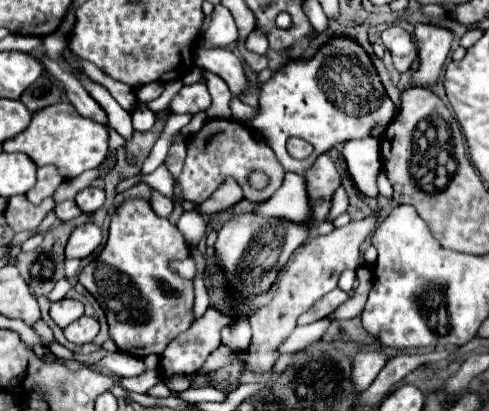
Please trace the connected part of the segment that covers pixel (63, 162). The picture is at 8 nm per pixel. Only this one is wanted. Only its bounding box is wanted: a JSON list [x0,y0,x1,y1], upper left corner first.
[4,102,108,178]

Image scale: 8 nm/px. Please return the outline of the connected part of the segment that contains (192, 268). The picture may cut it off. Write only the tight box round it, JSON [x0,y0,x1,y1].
[174,256,198,280]

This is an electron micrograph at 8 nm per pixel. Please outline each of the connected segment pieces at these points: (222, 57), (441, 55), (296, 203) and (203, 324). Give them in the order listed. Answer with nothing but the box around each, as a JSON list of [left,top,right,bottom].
[[194,48,248,96],[412,24,454,86],[254,172,310,222],[160,308,230,376]]

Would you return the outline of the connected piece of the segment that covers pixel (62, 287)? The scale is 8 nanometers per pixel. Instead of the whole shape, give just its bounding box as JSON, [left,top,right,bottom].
[48,278,70,302]

